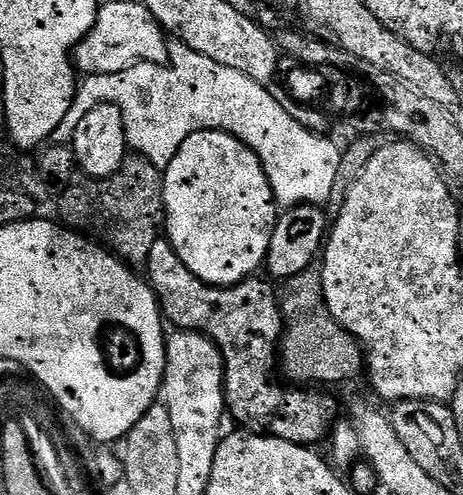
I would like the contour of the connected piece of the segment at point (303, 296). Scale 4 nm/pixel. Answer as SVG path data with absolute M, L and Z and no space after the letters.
M313 267L302 271L298 275L287 278L283 282L284 290L279 290L280 314L284 317L284 335L278 349L278 357L282 362L282 369L288 372L289 382L308 383L304 381L325 381L328 385L336 385L339 381L352 381L363 374L366 369L366 354L363 345L354 335L347 331L333 319L328 310L322 287L322 275L319 268Z

